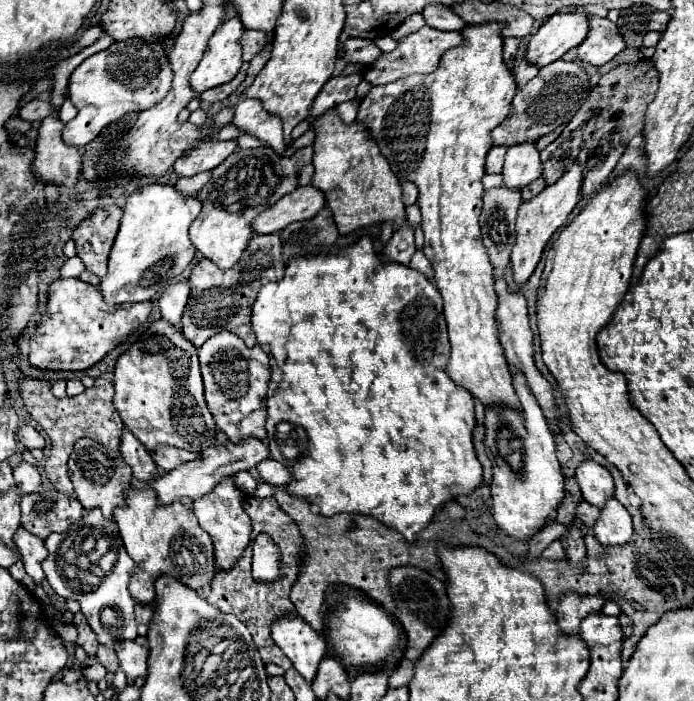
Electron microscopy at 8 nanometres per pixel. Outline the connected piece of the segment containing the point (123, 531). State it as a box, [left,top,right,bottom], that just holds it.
[114,487,216,603]

